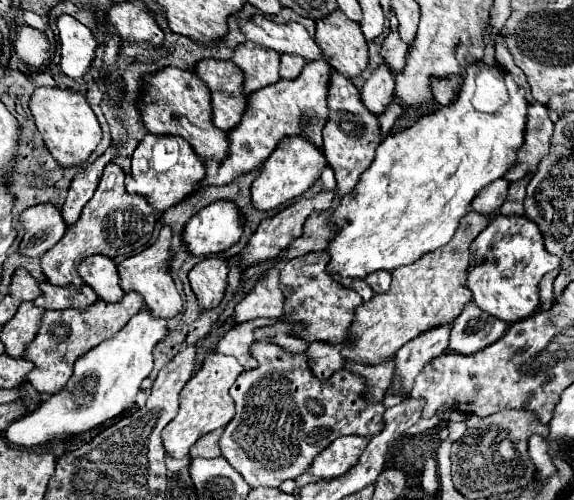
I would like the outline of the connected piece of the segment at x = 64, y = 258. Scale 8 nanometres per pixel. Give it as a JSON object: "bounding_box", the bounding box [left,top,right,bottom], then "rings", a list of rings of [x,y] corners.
{"bounding_box":[42,163,156,289],"rings":[[[116,163],[106,165],[100,185],[94,197],[82,209],[80,219],[72,227],[68,227],[62,241],[58,241],[58,245],[54,245],[42,257],[42,271],[52,285],[66,287],[70,283],[76,289],[80,289],[82,285],[80,285],[80,275],[78,275],[78,263],[82,259],[90,255],[106,255],[114,259],[120,255],[136,253],[138,249],[150,243],[154,225],[156,225],[156,213],[142,195],[130,195],[126,191],[124,177],[126,173]]]}

